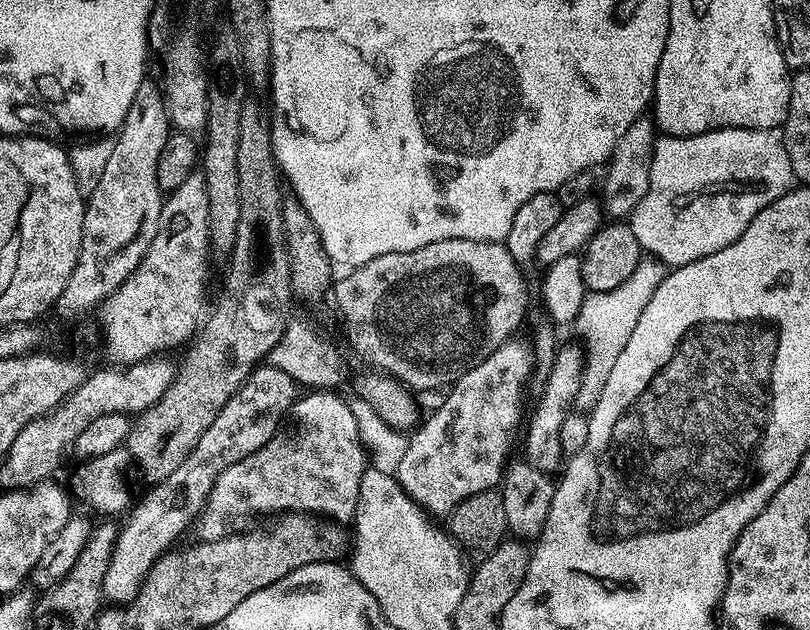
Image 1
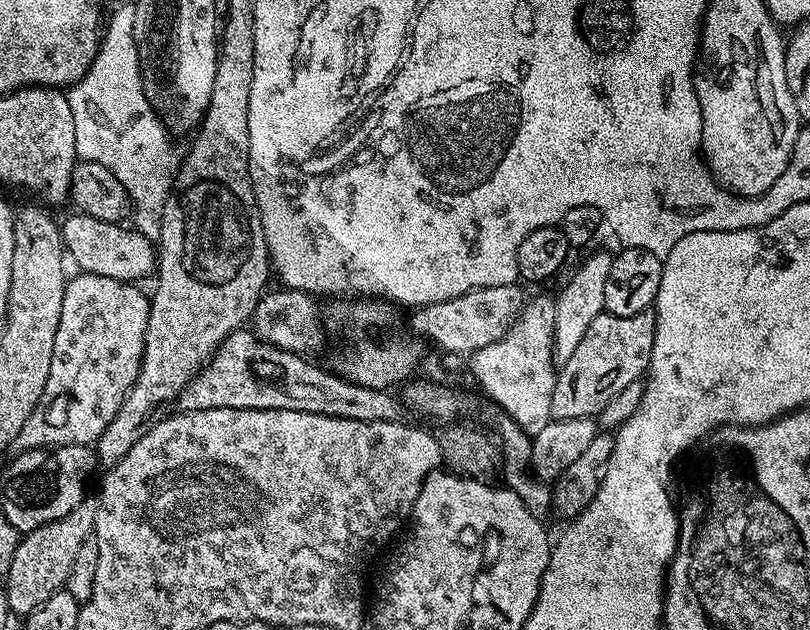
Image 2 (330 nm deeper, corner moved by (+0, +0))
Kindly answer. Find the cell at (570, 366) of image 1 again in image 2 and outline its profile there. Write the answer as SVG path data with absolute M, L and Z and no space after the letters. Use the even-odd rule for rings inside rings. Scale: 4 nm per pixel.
M652 310L633 316L611 316L604 312L594 318L590 330L586 330L586 338L578 342L578 350L570 354L565 364L559 365L554 398L550 402L552 419L599 417L602 406L606 406L614 394L626 390L630 382L640 380L647 373L655 329L656 313Z

